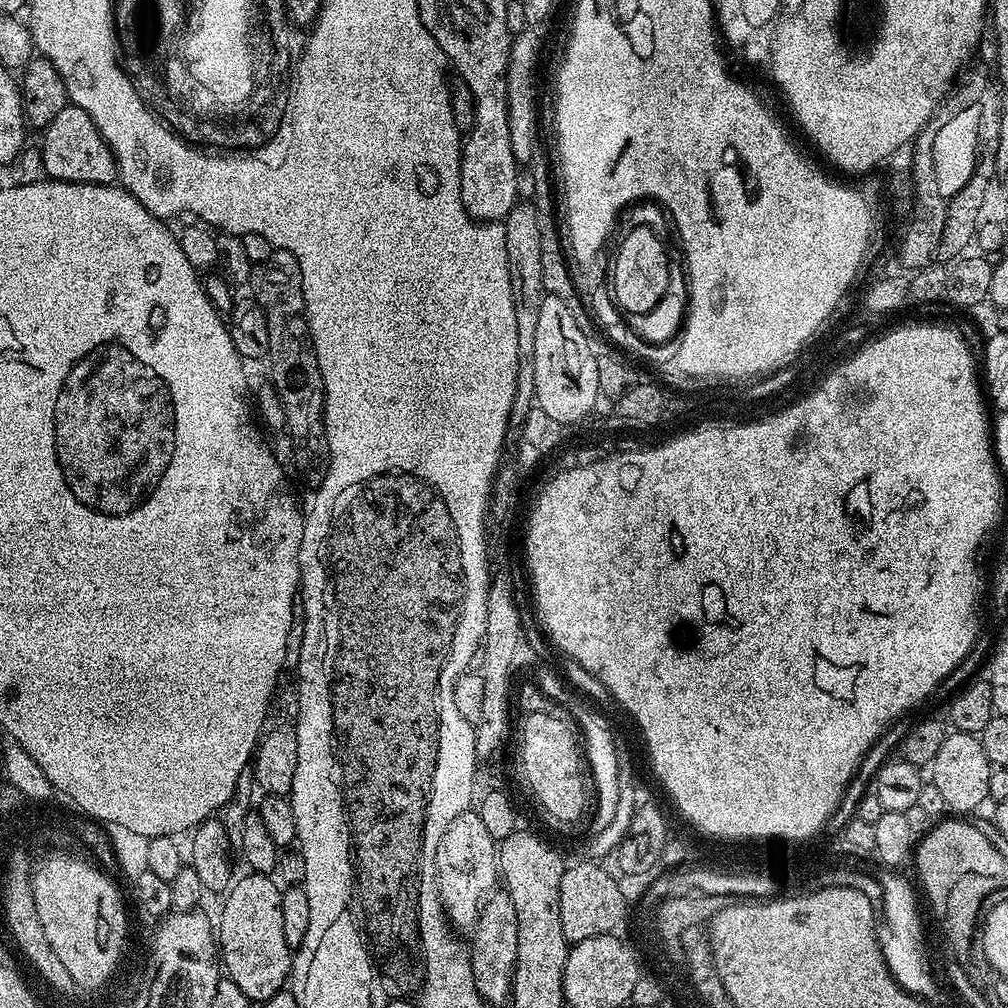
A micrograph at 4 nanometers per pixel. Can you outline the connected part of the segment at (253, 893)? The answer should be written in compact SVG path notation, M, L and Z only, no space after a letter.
M268 874L247 875L241 880L239 877L223 897L220 924L218 920L218 956L227 979L232 980L246 998L263 1002L289 983L294 952L286 946L282 934L281 885Z

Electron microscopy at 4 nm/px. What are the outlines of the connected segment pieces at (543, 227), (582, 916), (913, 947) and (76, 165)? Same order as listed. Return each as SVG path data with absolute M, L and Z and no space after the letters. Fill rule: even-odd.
M539 171L535 173L532 196L534 197L534 203L540 208L539 225L540 233L543 233L543 281L547 281L545 291L547 295L553 296L554 298L562 298L566 302L570 314L574 317L575 324L578 325L578 330L582 330L586 334L590 350L596 355L594 358L594 366L598 366L598 386L600 387L601 393L603 393L605 397L612 396L611 398L618 398L626 390L630 390L638 383L638 376L636 376L635 370L632 369L622 357L612 356L611 350L608 349L609 341L607 339L604 341L603 338L600 337L601 329L599 327L597 327L598 329L592 328L593 317L590 315L590 312L590 317L588 317L588 312L584 309L583 302L580 301L579 294L581 295L581 293L578 291L577 281L574 279L572 272L571 274L568 273L568 266L570 270L570 264L566 259L565 249L562 247L561 233L560 236L556 233L556 220L552 217L552 184L548 181L546 173ZM564 256L566 261L564 261Z
M588 860L583 862L580 871L572 863L565 867L558 894L558 918L562 918L562 934L566 934L568 941L607 936L617 931L616 919L623 912L617 881L615 875L612 877L606 869Z
M884 870L879 873L880 886L902 886L902 890L894 890L896 894L882 894L882 919L892 926L892 938L888 940L888 948L882 948L884 961L887 962L892 976L899 980L901 988L922 1000L932 1000L937 996L928 987L928 966L924 958L922 936L916 923L922 918L922 912L916 905L916 896L913 893L913 881L907 876L900 876L895 870Z
M71 102L65 106L54 122L43 129L44 149L40 160L44 163L43 175L50 180L65 180L75 184L116 184L116 159L102 134L94 126L90 114Z

